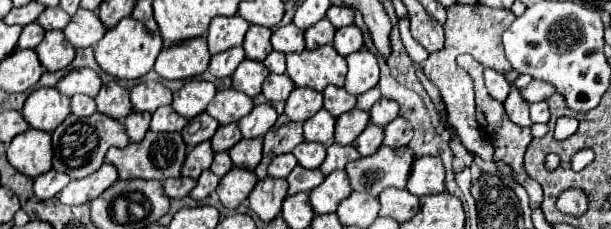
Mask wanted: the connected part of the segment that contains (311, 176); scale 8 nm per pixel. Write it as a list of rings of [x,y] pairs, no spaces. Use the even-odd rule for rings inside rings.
[[[295,167],[295,171],[291,171],[291,175],[287,177],[287,181],[289,181],[289,195],[295,195],[295,193],[301,193],[301,191],[305,191],[305,193],[309,193],[311,189],[315,189],[317,185],[321,185],[323,183],[323,173],[319,171],[319,169],[313,169],[313,171],[309,171],[309,169],[303,169],[303,167]]]

